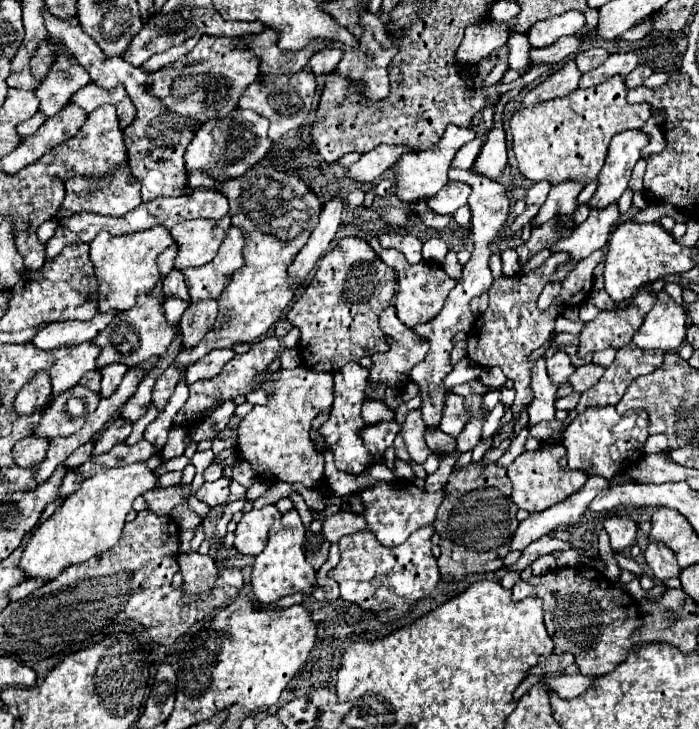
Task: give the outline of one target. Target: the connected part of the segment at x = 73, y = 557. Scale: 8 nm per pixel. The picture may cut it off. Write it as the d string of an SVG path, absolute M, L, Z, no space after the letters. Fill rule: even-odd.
M142 462L104 470L82 482L80 490L68 496L62 506L42 522L32 534L18 562L26 580L54 580L64 568L82 564L92 556L110 550L122 534L126 514L132 510L132 500L152 490L158 476L150 472Z

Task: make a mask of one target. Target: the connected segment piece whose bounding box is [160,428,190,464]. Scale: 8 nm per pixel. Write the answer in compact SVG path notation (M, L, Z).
M170 428L170 434L168 434L168 442L162 450L162 464L168 462L170 458L176 458L180 454L184 454L184 448L190 444L190 436L188 436L188 430L180 430L180 428Z

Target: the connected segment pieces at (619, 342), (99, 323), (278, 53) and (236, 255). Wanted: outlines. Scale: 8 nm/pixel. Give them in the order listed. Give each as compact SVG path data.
M646 290L634 296L634 302L628 308L616 308L612 312L600 312L586 328L580 332L578 354L586 356L590 352L600 352L602 348L620 350L624 344L632 342L632 336L638 332L644 316L652 310L656 294Z
M112 310L106 314L96 312L96 316L90 322L70 320L70 322L48 324L36 332L32 344L40 350L50 350L60 344L82 344L82 342L94 340L110 324L114 314L116 312L112 312Z
M268 28L264 32L260 32L260 34L256 34L254 40L250 42L250 48L260 58L262 74L296 74L296 72L300 72L308 64L308 60L316 52L320 52L320 50L324 50L328 46L340 48L340 50L350 50L350 46L346 46L346 44L342 46L338 42L320 40L320 38L312 40L308 48L298 50L298 52L280 50L276 46L276 42L278 42L278 34L274 30L268 30Z
M232 226L226 232L226 238L216 258L210 264L182 270L192 302L206 298L214 298L214 300L220 298L220 292L226 288L228 280L232 278L232 272L236 272L244 264L244 256L242 256L244 244L246 244L244 234L240 234L240 228Z

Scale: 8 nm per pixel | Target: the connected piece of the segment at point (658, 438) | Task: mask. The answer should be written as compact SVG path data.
M654 434L646 442L646 452L668 452L668 438L664 434Z

